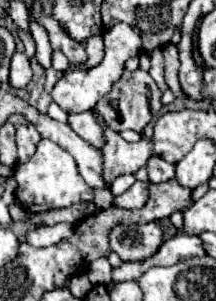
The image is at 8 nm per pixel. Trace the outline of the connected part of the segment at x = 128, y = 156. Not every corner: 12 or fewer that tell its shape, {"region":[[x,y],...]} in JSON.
{"region":[[104,128],[104,180],[136,174],[156,156],[150,138],[130,144]]}

